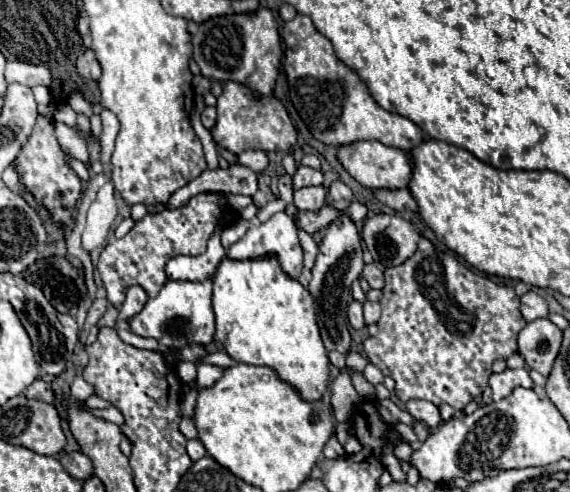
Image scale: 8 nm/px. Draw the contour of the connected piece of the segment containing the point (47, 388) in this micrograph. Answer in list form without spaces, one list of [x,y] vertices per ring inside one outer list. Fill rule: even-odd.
[[[37,378],[27,390],[25,390],[27,398],[35,398],[35,400],[43,400],[43,402],[51,402],[55,404],[55,394],[51,390],[51,384],[47,384],[45,380]]]

